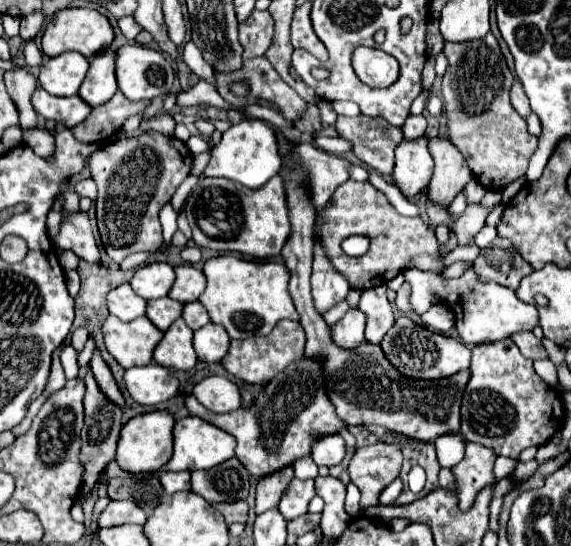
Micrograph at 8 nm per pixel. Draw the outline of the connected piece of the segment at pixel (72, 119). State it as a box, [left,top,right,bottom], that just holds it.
[31,87,91,127]

